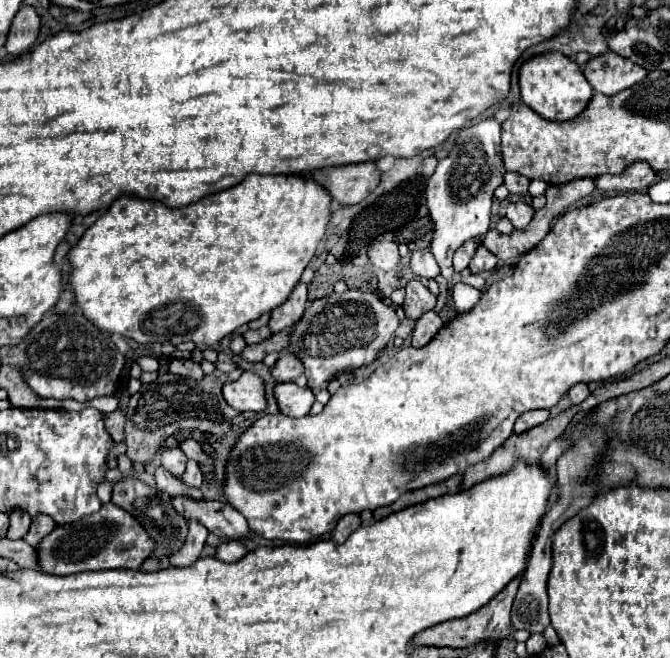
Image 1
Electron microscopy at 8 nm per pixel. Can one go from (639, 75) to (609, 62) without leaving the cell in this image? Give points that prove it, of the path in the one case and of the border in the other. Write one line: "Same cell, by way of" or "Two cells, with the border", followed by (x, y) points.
Same cell, by way of (616, 76), (619, 62)

